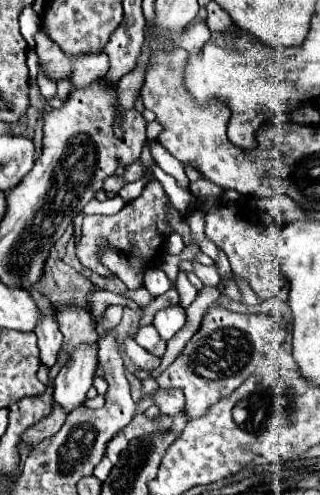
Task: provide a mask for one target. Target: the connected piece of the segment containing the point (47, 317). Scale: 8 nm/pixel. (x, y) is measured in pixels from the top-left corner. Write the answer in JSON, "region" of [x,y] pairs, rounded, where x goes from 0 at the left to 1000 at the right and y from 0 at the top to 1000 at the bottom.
{"region":[[[125,622],[131,646],[113,659],[113,679],[119,679],[119,707],[125,707],[125,731],[150,747],[175,735],[181,711],[194,699],[194,679],[181,667],[181,655],[169,646],[169,622]]]}

